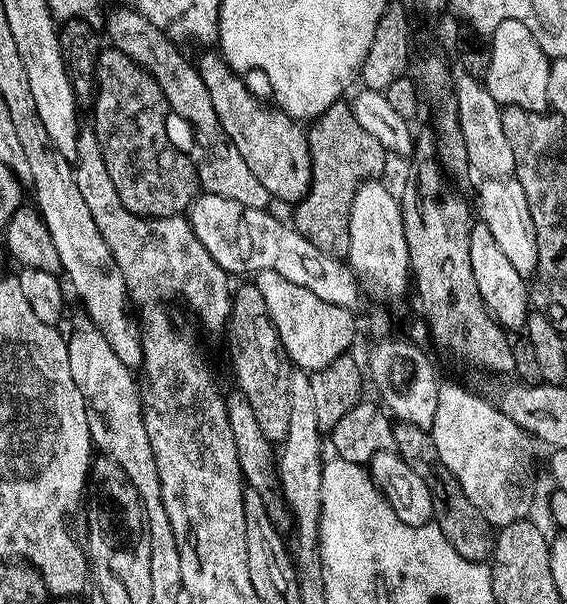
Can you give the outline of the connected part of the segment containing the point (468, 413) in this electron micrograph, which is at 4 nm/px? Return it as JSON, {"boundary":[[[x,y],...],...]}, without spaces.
{"boundary":[[[442,380],[429,432],[438,458],[492,528],[500,529],[531,515],[535,497],[535,443],[494,402],[489,403],[453,381]]]}

